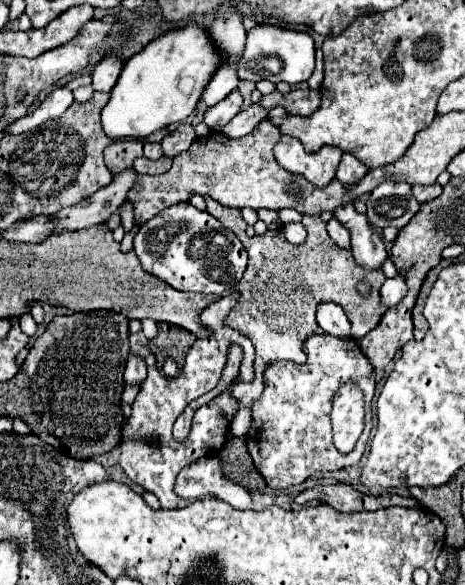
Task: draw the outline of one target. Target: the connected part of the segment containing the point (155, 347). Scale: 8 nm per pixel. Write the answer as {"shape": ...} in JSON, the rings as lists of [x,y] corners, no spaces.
{"shape":[[[158,324],[158,336],[154,340],[150,340],[150,348],[158,356],[158,362],[172,358],[180,364],[180,362],[184,362],[184,354],[194,344],[194,340],[196,338],[180,326]]]}

